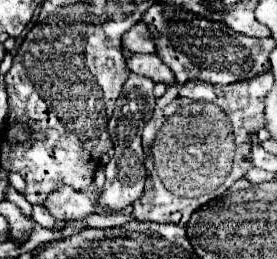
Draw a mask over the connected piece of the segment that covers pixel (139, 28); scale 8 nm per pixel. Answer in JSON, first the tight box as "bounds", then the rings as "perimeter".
{"bounds":[122,22,154,52],"perimeter":[[[141,22],[134,24],[130,30],[122,34],[122,46],[130,52],[154,52],[154,42],[150,36],[150,30]]]}

